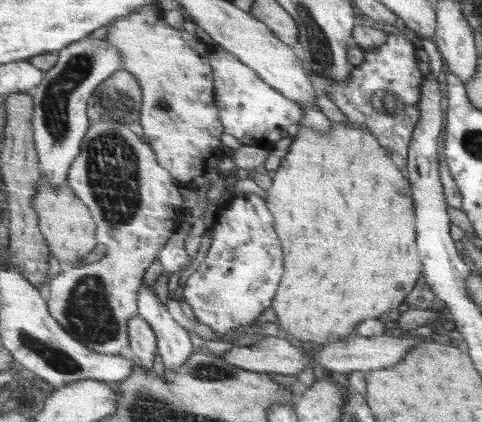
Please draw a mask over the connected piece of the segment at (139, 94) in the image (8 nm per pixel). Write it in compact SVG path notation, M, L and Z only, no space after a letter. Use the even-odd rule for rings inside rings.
M128 69L116 72L96 89L95 109L108 120L126 122L138 127L144 104L144 91L140 79Z

